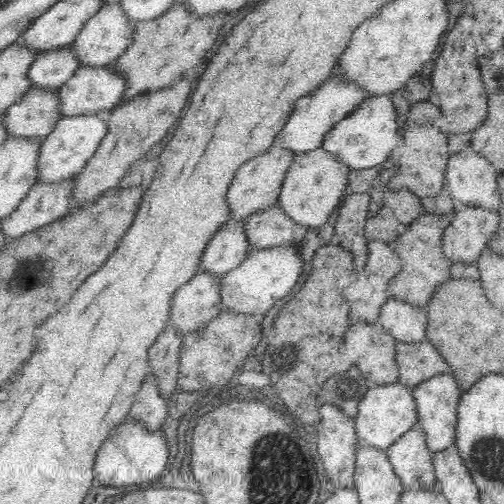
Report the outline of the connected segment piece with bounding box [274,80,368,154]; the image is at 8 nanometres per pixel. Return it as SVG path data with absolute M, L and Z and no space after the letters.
M334 80L334 84L322 84L318 90L314 90L312 94L300 98L294 104L292 114L288 116L286 124L282 126L282 130L274 138L274 144L284 150L296 153L306 153L308 151L321 148L321 140L324 135L349 112L352 112L367 96L365 92L361 92L357 86L347 84L345 80Z

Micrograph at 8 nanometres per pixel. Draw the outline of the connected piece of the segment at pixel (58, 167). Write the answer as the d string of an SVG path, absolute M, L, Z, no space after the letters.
M101 115L61 117L53 126L52 132L39 142L35 158L35 182L52 184L72 180L93 155L106 129L106 117Z

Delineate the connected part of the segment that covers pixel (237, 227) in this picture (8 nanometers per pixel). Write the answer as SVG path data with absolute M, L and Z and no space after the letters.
M228 219L204 245L197 273L205 272L219 278L240 266L250 250L245 240L243 223Z

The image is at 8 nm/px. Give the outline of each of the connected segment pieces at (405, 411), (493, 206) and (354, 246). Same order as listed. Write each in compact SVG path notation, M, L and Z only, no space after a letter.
M398 381L387 385L370 383L362 400L358 402L358 412L353 420L354 431L361 444L370 445L382 451L386 450L402 434L406 434L408 430L418 425L416 403L411 389Z
M474 150L450 152L446 162L446 174L444 174L445 194L459 204L480 205L493 211L498 210L501 205L499 186L496 183L498 173L486 157Z
M348 194L342 196L338 216L334 222L334 232L340 239L340 245L353 256L354 264L361 269L365 255L364 224L366 224L366 194Z

